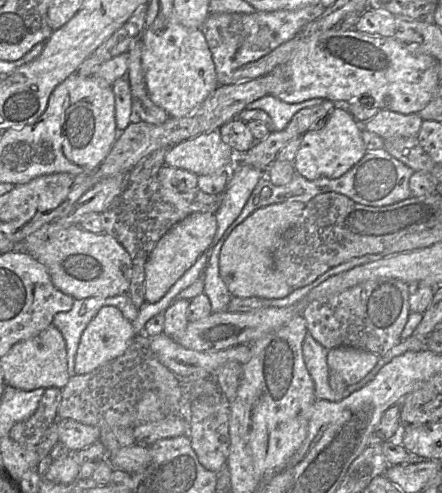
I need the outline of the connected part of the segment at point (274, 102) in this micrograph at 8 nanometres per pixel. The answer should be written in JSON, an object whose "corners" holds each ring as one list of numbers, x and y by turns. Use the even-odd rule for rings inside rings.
{"corners":[[266,95,247,105,246,109,265,111,272,119,270,132,281,131,298,111,321,104,323,100,322,98,313,98,300,103,287,103,273,95]]}

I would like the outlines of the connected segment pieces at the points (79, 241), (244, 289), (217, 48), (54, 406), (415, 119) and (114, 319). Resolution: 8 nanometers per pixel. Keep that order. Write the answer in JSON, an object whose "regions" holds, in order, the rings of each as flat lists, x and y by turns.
{"regions":[[[52,223,43,225,24,241,24,252,32,255,46,268,54,286,73,299,89,297,113,297,127,294,132,278,132,260,127,250,112,236,106,233,95,234,84,230,80,225,72,225,54,230]],[[285,201,259,208,230,233,220,252,219,271,232,296,278,299,293,291,275,269,272,256,279,239,300,219,305,206,300,201]],[[319,3,296,10,255,11,251,14,209,14,202,24,201,30,212,54,219,85,231,84,235,70,250,62,259,60,282,43,294,37,306,24,318,18,325,9]],[[46,388,34,414,13,425,9,437,21,445,37,446,47,428,58,419,62,389]],[[379,109,370,120,361,124,362,128,377,134,382,139,390,137,417,136,423,119,418,113,401,114,394,111]],[[102,307,81,336,74,373,90,373,121,356,135,336,132,323,117,307]]]}

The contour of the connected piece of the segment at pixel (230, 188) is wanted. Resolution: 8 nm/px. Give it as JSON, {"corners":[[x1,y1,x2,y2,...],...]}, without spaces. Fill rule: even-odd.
{"corners":[[236,163,230,167,230,178,223,192,223,201,215,214,217,219,217,231,211,247,206,251,209,257,212,248,240,215,259,180,265,176,267,176,267,172,243,163]]}

